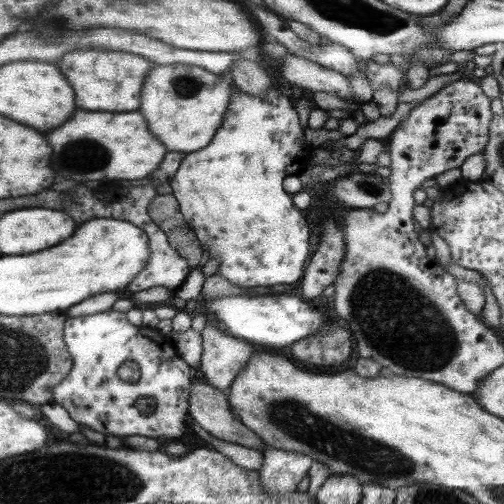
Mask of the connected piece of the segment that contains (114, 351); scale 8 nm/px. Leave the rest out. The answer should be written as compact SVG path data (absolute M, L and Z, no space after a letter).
M112 309L76 318L68 316L64 332L66 346L73 357L73 368L53 389L53 403L64 406L72 420L104 436L113 434L126 438L136 435L155 439L163 436L168 442L184 436L188 403L193 391L190 378L194 370L180 360L174 344L166 336L157 329L136 328L126 320L125 312Z

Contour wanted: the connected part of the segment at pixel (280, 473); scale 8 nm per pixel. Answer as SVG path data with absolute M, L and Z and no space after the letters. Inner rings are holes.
M267 447L263 453L261 483L268 493L288 493L296 491L298 482L308 474L313 466L309 455L296 453L291 450L280 450L278 447Z

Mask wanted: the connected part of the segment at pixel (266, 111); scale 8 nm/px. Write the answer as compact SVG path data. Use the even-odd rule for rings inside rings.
M234 85L233 100L229 106L229 112L226 112L225 120L222 121L222 128L218 129L218 138L214 138L214 142L208 148L197 150L185 156L186 162L182 161L182 170L178 170L178 174L172 178L172 194L177 198L179 207L186 222L196 233L202 250L207 250L210 259L220 259L220 268L216 274L224 276L230 284L239 288L254 288L254 286L274 286L274 284L292 284L296 282L302 274L304 274L304 266L308 260L308 252L310 252L310 230L306 220L302 218L300 209L296 210L292 204L292 196L284 190L283 182L287 176L300 174L310 164L314 146L308 144L304 134L305 127L300 125L298 112L294 107L294 101L282 95L273 86L262 93L262 95L248 95L240 90L240 87Z

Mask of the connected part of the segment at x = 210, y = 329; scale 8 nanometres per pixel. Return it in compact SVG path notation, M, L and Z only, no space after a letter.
M210 324L206 325L201 335L203 353L200 370L210 386L227 393L257 347L229 334L226 336Z

